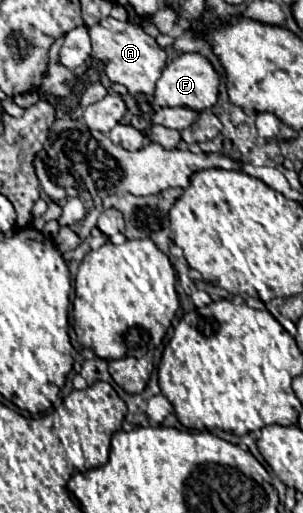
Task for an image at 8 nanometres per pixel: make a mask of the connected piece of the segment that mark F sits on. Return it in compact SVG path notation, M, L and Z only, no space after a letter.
M179 54L175 60L171 60L161 78L155 84L155 94L153 102L161 108L165 106L185 106L191 110L211 110L213 104L217 102L217 86L219 86L219 76L215 74L213 66L209 60L201 54Z

